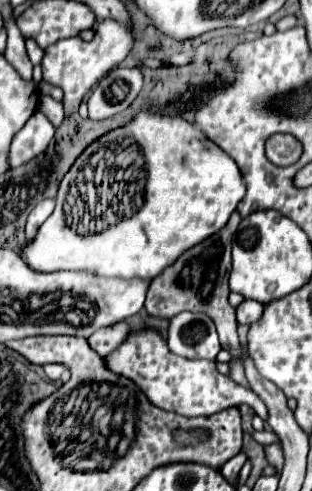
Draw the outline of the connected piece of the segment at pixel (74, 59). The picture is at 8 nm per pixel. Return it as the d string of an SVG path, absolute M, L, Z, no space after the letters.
M104 19L92 41L82 41L78 37L60 39L58 43L44 49L42 57L42 75L44 81L50 85L56 85L64 91L64 111L74 113L78 111L80 101L86 97L88 89L100 81L110 69L118 67L120 61L130 53L132 49L132 31L112 19Z

